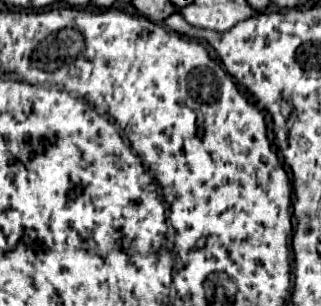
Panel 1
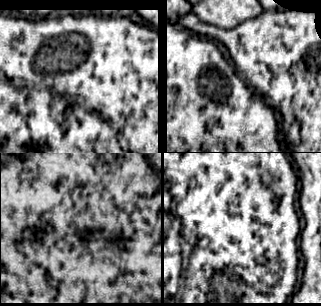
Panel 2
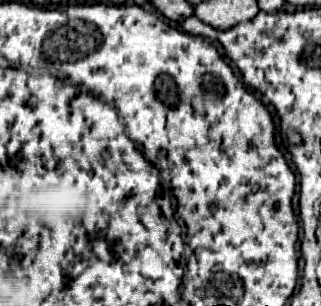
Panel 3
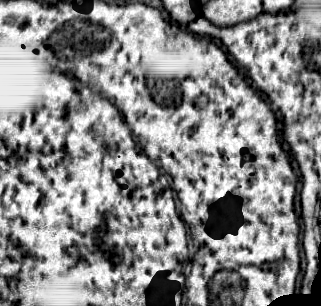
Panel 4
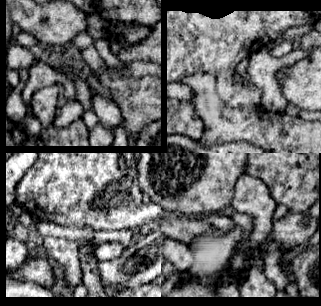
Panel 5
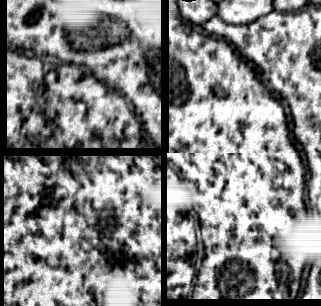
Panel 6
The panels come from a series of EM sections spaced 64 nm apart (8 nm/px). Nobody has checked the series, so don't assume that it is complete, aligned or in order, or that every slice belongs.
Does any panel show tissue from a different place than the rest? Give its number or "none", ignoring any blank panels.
5

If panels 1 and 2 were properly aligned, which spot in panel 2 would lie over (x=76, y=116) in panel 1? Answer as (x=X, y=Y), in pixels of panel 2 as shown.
(x=73, y=126)

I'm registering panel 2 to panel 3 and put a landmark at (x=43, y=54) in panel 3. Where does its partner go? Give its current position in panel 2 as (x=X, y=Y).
(x=40, y=64)

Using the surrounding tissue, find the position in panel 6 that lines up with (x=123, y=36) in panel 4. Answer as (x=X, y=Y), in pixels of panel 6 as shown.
(x=130, y=30)

